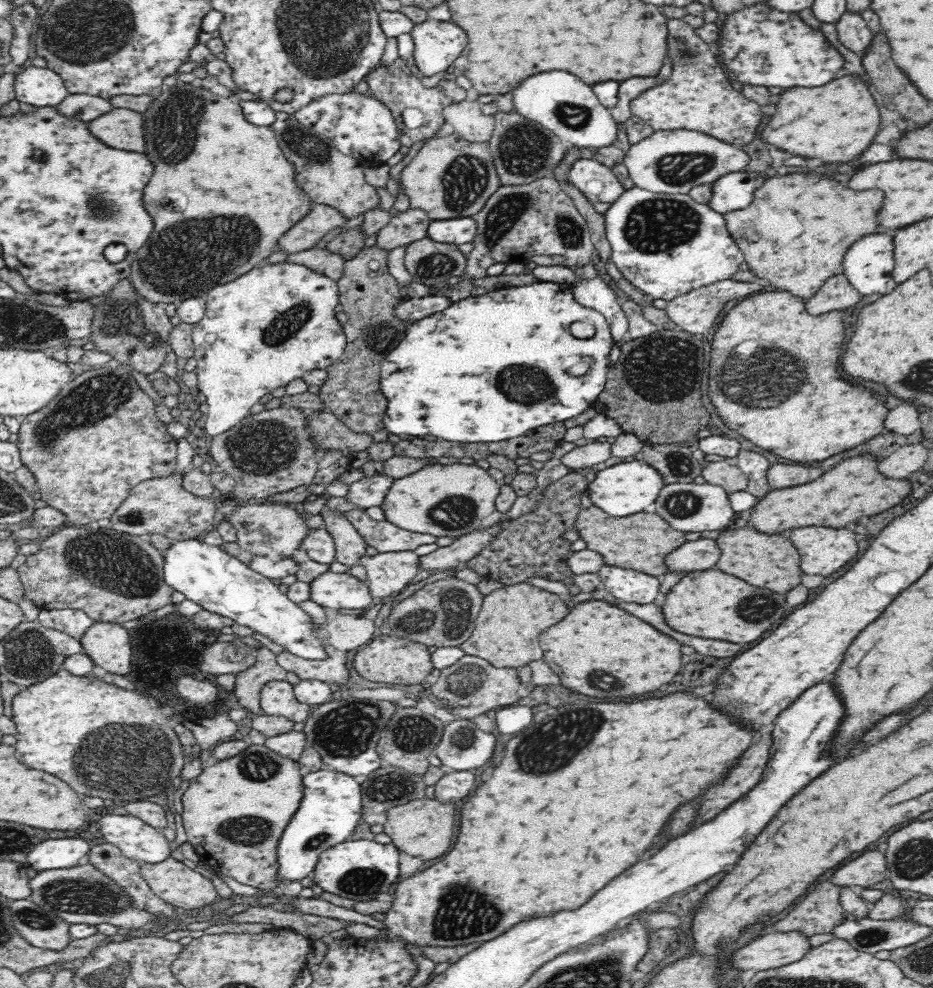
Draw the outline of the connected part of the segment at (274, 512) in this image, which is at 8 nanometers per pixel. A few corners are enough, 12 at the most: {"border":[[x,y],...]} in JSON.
{"border":[[247,503],[226,518],[238,546],[278,560],[309,534],[297,506]]}

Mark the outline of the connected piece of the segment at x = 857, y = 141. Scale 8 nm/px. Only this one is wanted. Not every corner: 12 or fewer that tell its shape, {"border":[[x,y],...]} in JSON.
{"border":[[860,78],[786,89],[760,130],[804,158],[850,162],[880,128]]}

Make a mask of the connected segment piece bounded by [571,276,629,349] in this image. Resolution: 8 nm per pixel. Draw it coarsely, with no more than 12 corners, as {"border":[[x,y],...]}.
{"border":[[602,278],[572,283],[573,297],[602,314],[612,346],[628,341],[628,319]]}

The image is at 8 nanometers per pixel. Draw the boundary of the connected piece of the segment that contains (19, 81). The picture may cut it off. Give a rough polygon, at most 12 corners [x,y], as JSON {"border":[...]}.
{"border":[[48,67],[16,74],[15,99],[54,107],[69,92]]}

